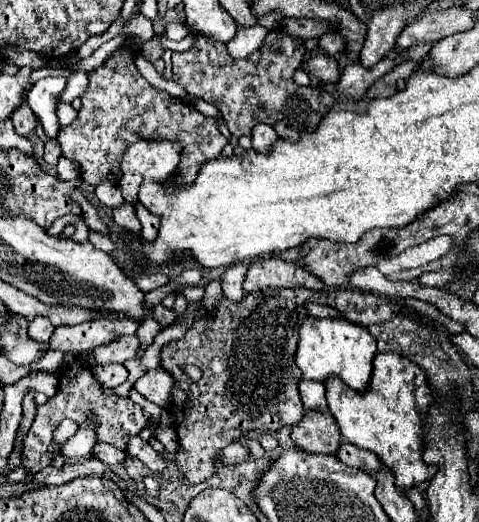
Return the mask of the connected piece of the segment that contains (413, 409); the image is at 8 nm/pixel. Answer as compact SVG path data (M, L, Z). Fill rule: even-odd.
M395 352L377 354L367 390L355 391L339 377L331 376L325 382L325 396L329 410L341 428L343 440L375 452L381 462L393 470L395 484L401 490L419 486L433 478L437 468L433 464L425 464L421 458L421 428L425 422L425 412L433 404L433 396L421 366Z

